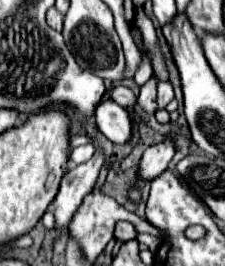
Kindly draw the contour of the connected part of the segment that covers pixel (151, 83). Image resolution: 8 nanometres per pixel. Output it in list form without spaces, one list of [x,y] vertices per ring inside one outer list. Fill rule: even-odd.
[[[152,76],[142,88],[140,88],[140,96],[138,96],[138,106],[148,112],[148,114],[154,114],[156,112],[156,76]]]

